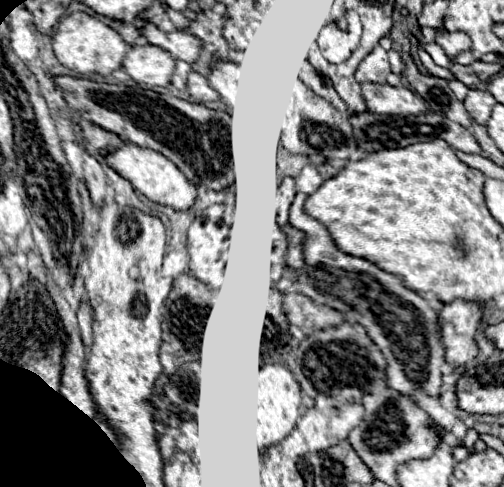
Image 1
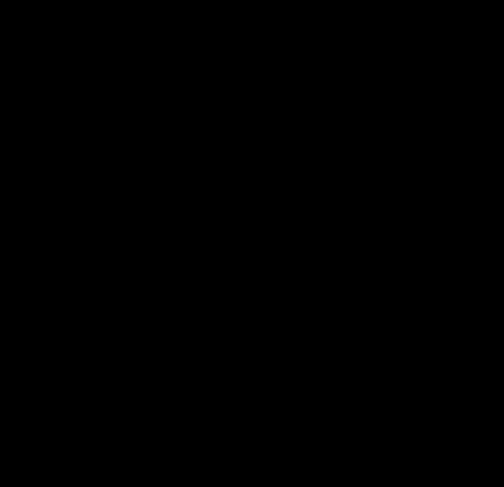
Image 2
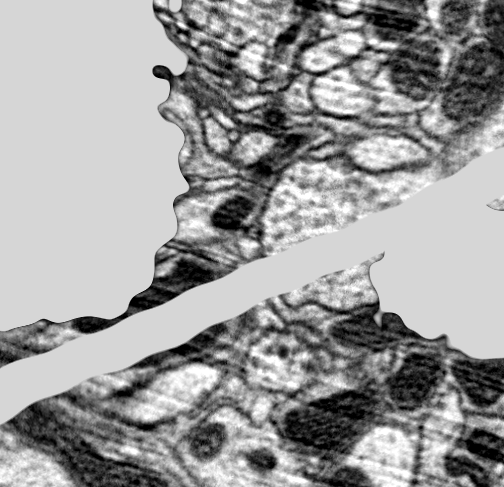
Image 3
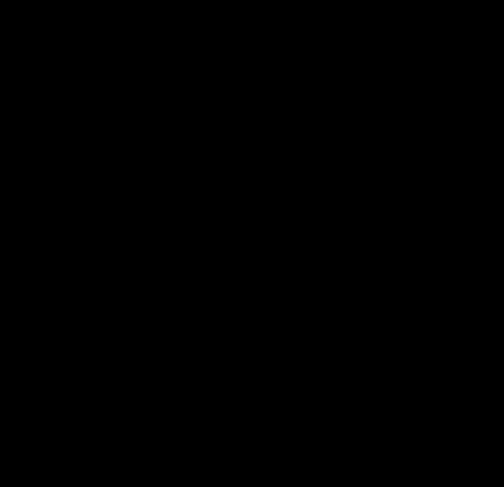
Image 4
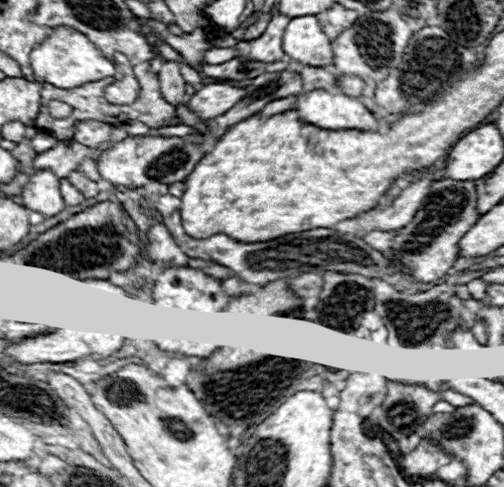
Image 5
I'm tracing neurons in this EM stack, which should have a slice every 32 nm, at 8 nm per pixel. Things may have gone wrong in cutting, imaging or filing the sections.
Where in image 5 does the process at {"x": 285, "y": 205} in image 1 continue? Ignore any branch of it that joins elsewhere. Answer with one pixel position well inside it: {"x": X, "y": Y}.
{"x": 161, "y": 249}

